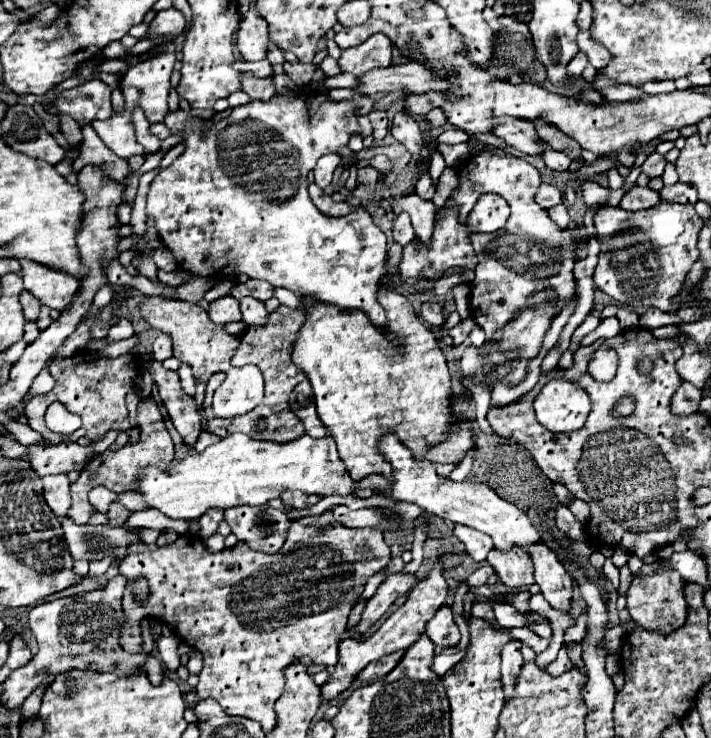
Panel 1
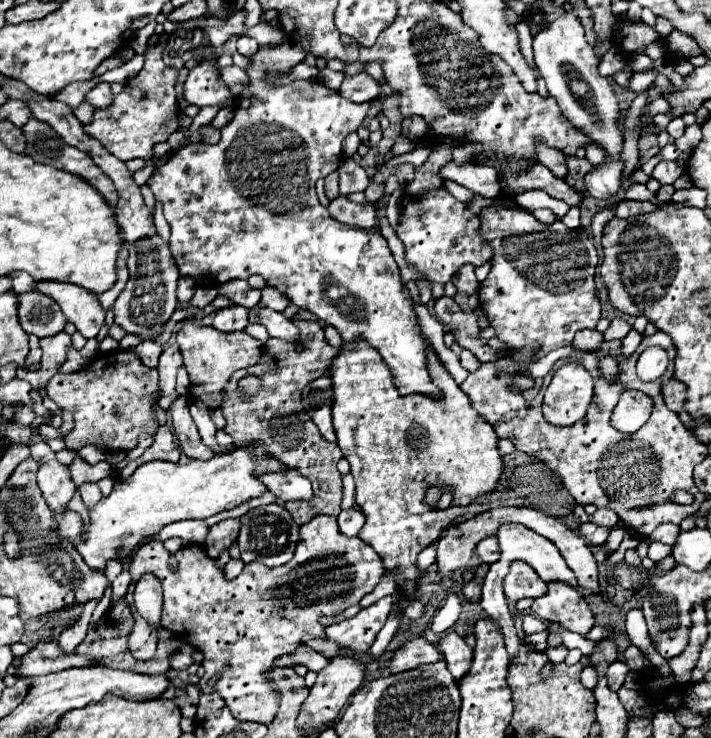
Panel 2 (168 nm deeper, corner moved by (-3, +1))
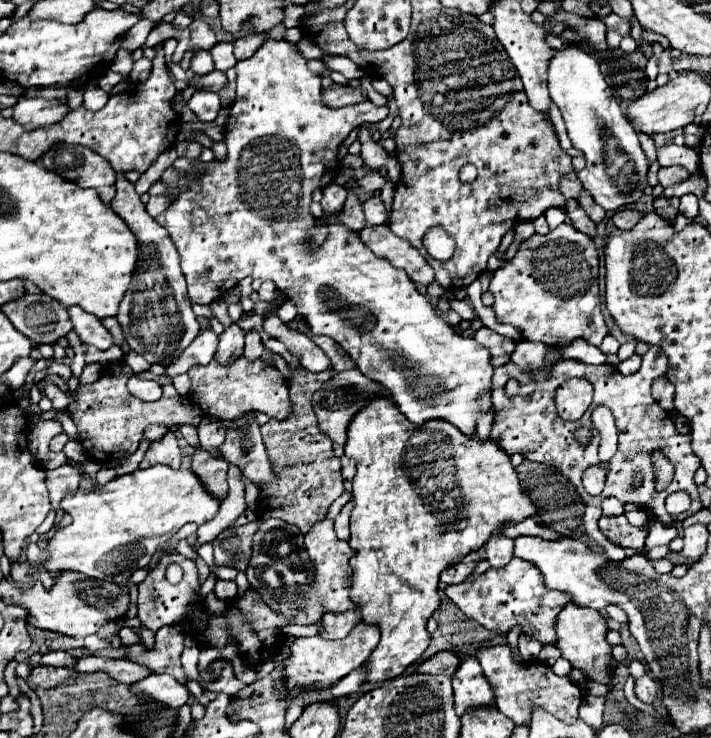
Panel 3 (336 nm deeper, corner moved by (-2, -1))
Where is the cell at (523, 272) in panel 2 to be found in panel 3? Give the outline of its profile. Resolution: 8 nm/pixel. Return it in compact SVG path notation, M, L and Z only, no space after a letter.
M559 225L547 235L533 233L529 239L521 241L515 257L501 265L489 283L493 293L493 311L499 323L509 323L521 331L527 341L543 341L547 345L565 345L571 339L583 337L593 345L601 345L607 335L607 325L599 307L599 255L595 243L589 235L577 231L573 225Z

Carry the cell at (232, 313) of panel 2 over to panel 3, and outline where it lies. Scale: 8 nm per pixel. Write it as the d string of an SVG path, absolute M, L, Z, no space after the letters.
M231 323L219 335L219 347L217 347L215 359L219 359L219 363L231 363L243 353L243 343L245 343L243 329L237 323Z

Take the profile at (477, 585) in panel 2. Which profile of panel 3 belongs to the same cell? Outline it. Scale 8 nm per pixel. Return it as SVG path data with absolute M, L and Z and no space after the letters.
M511 559L501 569L487 569L483 575L479 575L473 583L459 583L449 585L445 589L445 595L471 619L481 623L493 633L509 633L515 623L523 625L523 633L537 637L543 645L555 643L555 631L553 631L553 619L557 617L557 611L565 603L569 603L569 595L561 591L545 589L545 583L541 579L541 571L533 567L531 563L523 559Z

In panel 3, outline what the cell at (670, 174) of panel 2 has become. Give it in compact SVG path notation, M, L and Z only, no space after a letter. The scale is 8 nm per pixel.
M667 167L667 169L659 169L657 173L657 179L659 179L659 185L661 187L673 187L681 181L685 181L689 177L689 173L683 169L683 167Z

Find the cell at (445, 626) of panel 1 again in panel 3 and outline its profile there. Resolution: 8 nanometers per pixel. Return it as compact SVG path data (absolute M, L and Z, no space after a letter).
M467 655L461 659L459 667L453 673L453 691L459 717L471 707L493 705L493 691L475 655Z

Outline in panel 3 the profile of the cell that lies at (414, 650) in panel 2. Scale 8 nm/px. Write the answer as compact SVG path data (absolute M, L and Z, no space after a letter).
M439 651L431 659L417 665L417 673L441 673L441 675L453 675L457 669L459 657L453 651Z

